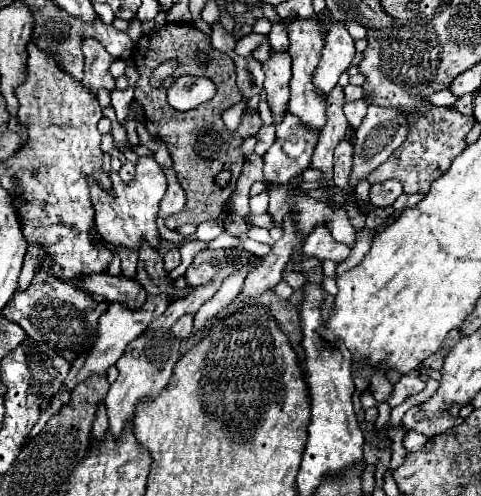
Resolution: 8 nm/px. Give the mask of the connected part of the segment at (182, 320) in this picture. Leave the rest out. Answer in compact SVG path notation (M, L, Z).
M189 313L189 315L179 317L179 321L173 325L173 333L175 333L177 337L181 337L181 339L189 337L189 335L193 333L193 315Z

